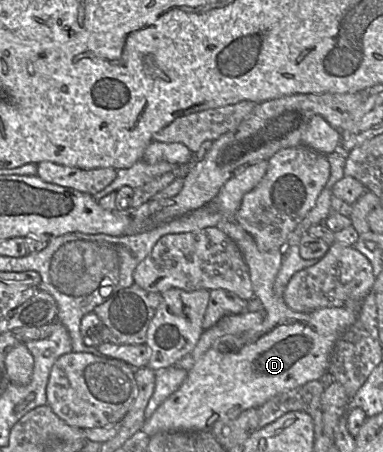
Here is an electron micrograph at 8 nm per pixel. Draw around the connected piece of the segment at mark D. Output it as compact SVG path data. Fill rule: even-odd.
M223 219L216 227L230 237L238 246L249 268L254 297L263 305L264 319L254 328L237 335L225 335L217 339L187 372L181 386L173 392L142 425L148 436L167 431L211 430L217 423L229 421L249 408L259 408L270 398L289 391L328 372L329 359L337 339L357 320L359 306L327 307L310 312L290 309L274 292L274 280L282 264L282 253L278 250L262 251L254 238L232 219ZM220 343L229 348L228 353L217 350Z

